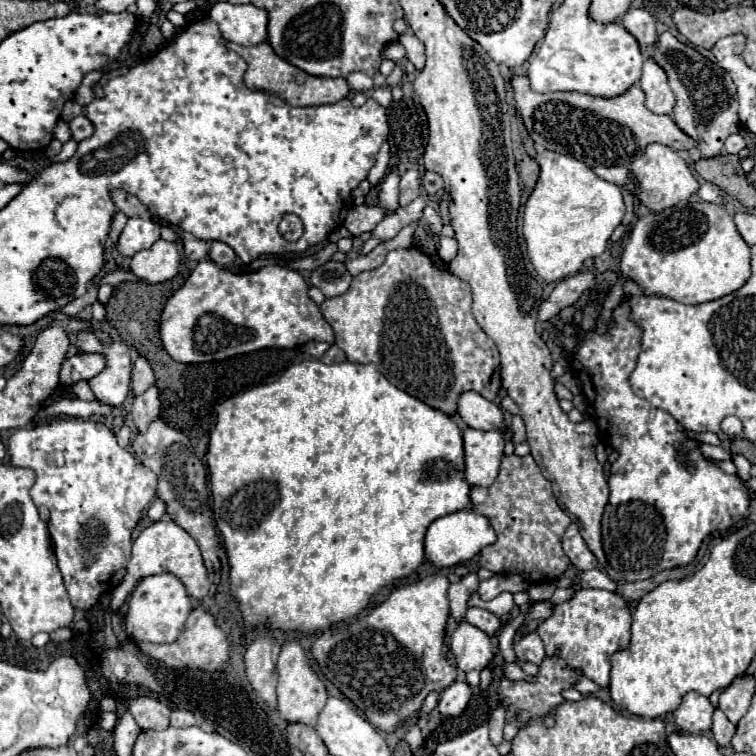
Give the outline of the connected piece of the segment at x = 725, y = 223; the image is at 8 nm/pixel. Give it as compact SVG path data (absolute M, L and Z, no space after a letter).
M678 203L662 213L638 217L622 253L622 273L636 281L644 295L664 295L678 303L706 303L738 291L750 277L750 247L740 237L734 219L716 203Z

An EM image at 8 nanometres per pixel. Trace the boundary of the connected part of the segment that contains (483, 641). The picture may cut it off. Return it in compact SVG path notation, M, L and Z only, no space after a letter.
M460 623L450 637L450 649L458 669L464 673L478 669L482 671L494 657L492 639L470 623Z

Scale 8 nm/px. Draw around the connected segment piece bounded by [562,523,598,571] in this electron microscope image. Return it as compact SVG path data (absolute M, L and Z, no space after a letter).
M572 523L572 525L566 529L566 533L564 533L564 537L562 537L562 549L564 549L564 553L568 555L572 567L576 567L576 569L580 569L580 571L594 569L594 567L598 565L596 557L592 555L592 551L586 547L584 539L580 537L580 529L578 529L576 523Z

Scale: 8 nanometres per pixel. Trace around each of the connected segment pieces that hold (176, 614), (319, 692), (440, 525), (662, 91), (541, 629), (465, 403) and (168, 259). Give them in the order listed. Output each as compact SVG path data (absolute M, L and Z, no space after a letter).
M172 573L152 575L142 579L140 585L130 595L128 613L126 613L126 631L134 641L172 643L182 633L190 611L192 611L192 601L184 589L184 583L176 575Z
M288 639L282 645L276 669L278 669L278 711L280 711L282 719L300 721L300 723L306 723L306 725L314 727L318 713L326 705L328 693L326 693L326 687L324 687L322 679L312 669L310 659L306 657L306 651L304 651L304 647L300 645L298 639Z
M462 509L450 515L444 515L436 519L426 533L426 555L436 567L452 567L462 561L470 561L474 555L478 555L484 547L492 545L496 541L496 533L490 525L490 521L484 515L474 513L472 509Z
M652 57L644 61L644 73L642 73L640 85L646 93L644 105L652 113L658 113L658 115L672 113L676 105L676 97L672 93L672 87L668 85L668 75L664 73L664 69L660 69L660 65L656 65L656 61L652 61Z
M580 589L570 601L556 605L552 617L540 623L536 633L548 657L560 657L570 669L582 671L584 677L606 689L612 655L630 645L630 623L632 615L624 597L604 589Z
M464 391L458 397L458 415L462 415L462 421L472 429L504 429L500 407L476 391Z
M158 239L150 249L138 251L130 259L130 271L148 283L162 283L178 273L180 255L174 243Z

